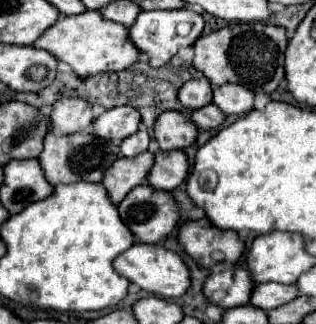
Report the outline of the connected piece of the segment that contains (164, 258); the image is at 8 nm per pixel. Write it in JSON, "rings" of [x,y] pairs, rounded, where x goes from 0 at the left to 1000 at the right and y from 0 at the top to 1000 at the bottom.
{"rings":[[[434,747],[402,778],[377,784],[364,796],[358,821],[408,870],[421,870],[440,889],[453,889],[453,895],[465,895],[491,914],[509,914],[509,920],[566,920],[604,883],[604,846],[598,846],[592,815],[579,809],[579,796],[560,778],[528,772],[509,753],[446,753],[446,747]]]}

